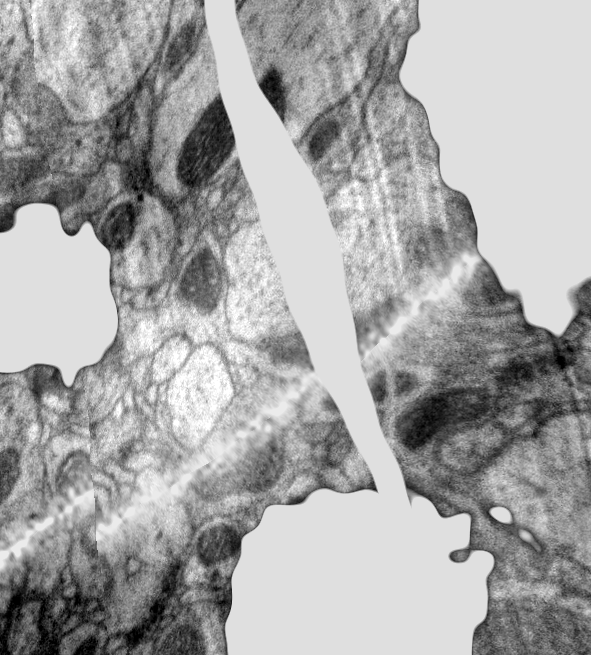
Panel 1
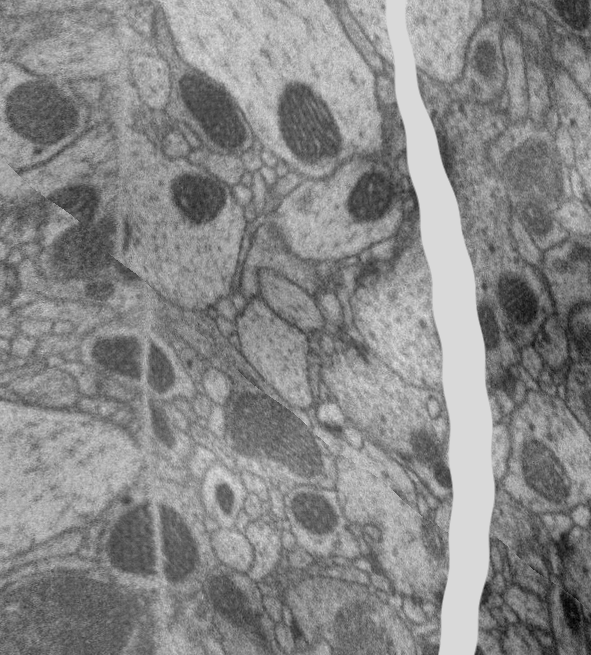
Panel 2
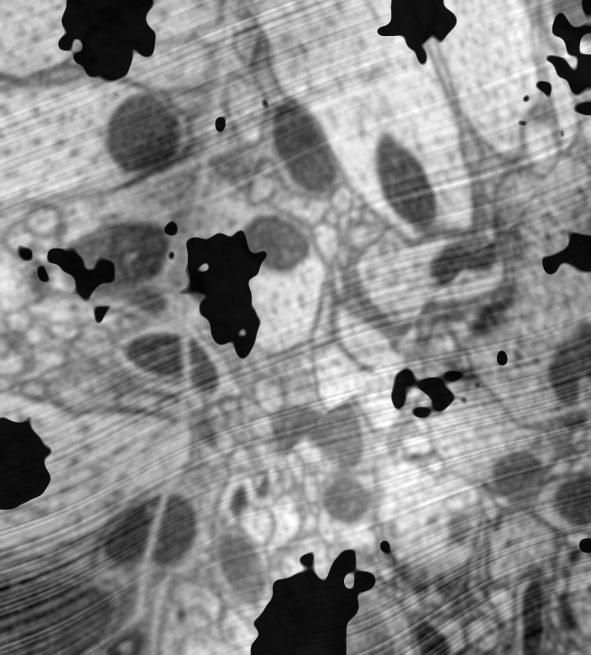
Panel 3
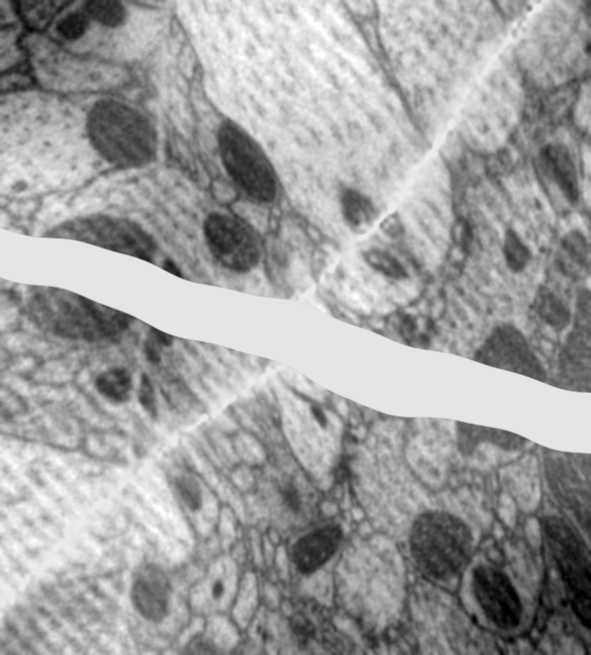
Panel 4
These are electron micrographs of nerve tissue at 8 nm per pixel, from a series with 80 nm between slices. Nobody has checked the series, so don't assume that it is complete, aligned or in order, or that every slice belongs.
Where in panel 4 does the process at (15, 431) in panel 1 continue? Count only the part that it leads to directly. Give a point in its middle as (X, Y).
(504, 602)

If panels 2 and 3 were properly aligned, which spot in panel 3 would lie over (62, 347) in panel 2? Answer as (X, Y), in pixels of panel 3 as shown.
(91, 354)

